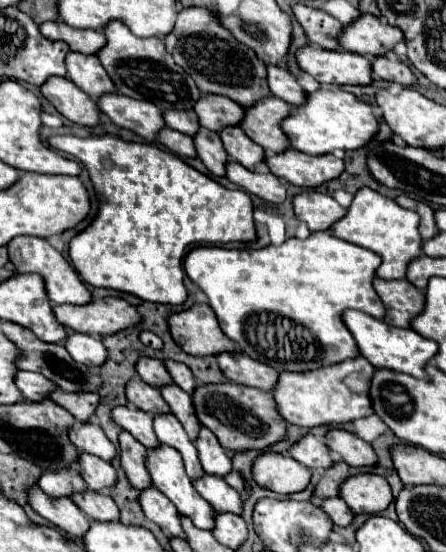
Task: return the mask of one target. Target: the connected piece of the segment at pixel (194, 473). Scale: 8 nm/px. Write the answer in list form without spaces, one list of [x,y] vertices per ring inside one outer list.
[[[155,415],[153,417],[153,425],[155,425],[157,439],[163,445],[169,445],[169,447],[173,447],[173,449],[177,449],[181,453],[181,457],[185,461],[187,477],[191,481],[201,479],[205,475],[205,471],[203,471],[203,467],[199,463],[197,447],[187,437],[187,431],[183,429],[183,425],[173,415]]]

